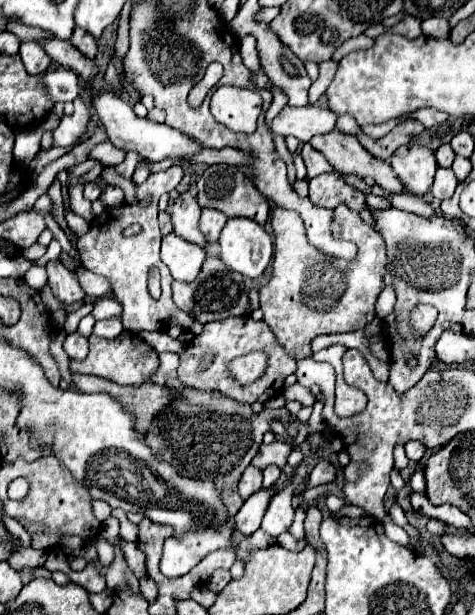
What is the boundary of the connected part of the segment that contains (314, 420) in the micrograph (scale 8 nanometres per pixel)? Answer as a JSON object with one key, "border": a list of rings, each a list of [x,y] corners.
{"border":[[[320,401],[314,403],[314,411],[312,411],[310,419],[308,419],[308,427],[310,427],[310,431],[314,431],[314,433],[324,433],[324,431],[326,431],[326,423],[324,423],[324,419],[322,419],[322,403],[320,403]]]}

